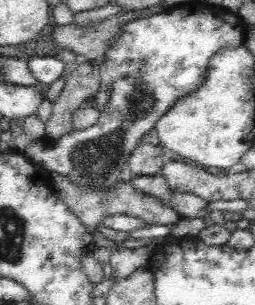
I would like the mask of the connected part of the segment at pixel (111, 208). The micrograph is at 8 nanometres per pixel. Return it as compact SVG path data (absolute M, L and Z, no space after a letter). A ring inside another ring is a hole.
M49 171L52 191L57 194L59 200L66 203L73 213L81 220L81 223L89 230L91 235L99 230L102 219L110 215L128 215L138 217L148 225L171 225L173 226L180 220L180 215L173 207L163 205L158 199L145 195L142 191L132 187L130 183L124 183L122 180L113 185L111 189L87 189L81 190L79 186L74 185L63 177L60 173Z

